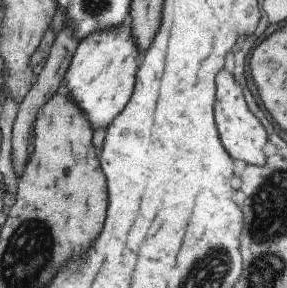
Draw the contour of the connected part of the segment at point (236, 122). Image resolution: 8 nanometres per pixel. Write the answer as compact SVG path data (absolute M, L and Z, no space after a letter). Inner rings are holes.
M221 70L215 76L215 104L213 104L213 114L215 114L217 134L219 134L219 140L221 140L223 148L225 148L225 152L233 160L243 160L247 164L260 167L266 161L264 148L267 146L265 142L268 142L268 134L265 134L265 130L259 124L259 120L245 108L245 100L243 100L239 84L225 70Z

